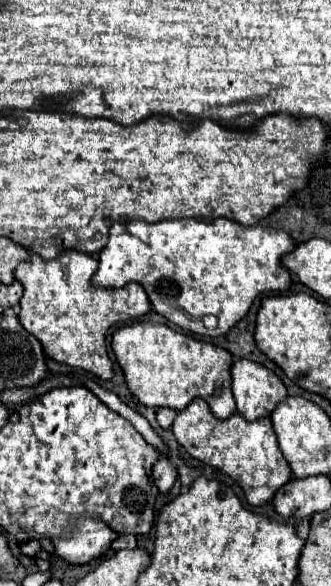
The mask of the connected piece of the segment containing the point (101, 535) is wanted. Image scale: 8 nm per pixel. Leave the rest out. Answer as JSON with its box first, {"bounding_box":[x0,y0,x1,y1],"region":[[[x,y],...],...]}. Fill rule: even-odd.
{"bounding_box":[53,518,117,564],"region":[[[79,518],[77,530],[73,530],[71,538],[53,540],[57,556],[67,560],[69,564],[87,564],[93,558],[103,556],[111,542],[117,538],[115,532],[105,522]]]}

